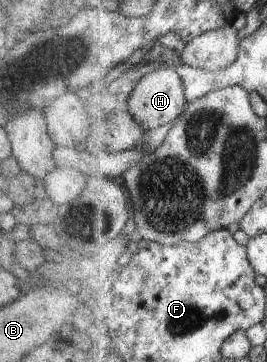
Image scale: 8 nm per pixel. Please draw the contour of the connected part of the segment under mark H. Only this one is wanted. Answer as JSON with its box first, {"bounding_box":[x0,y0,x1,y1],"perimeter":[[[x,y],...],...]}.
{"bounding_box":[126,66,188,132],"perimeter":[[[170,66],[144,76],[134,88],[126,107],[135,116],[136,122],[139,122],[147,132],[176,121],[185,112],[186,104],[188,104],[186,84],[177,73],[175,66]]]}

